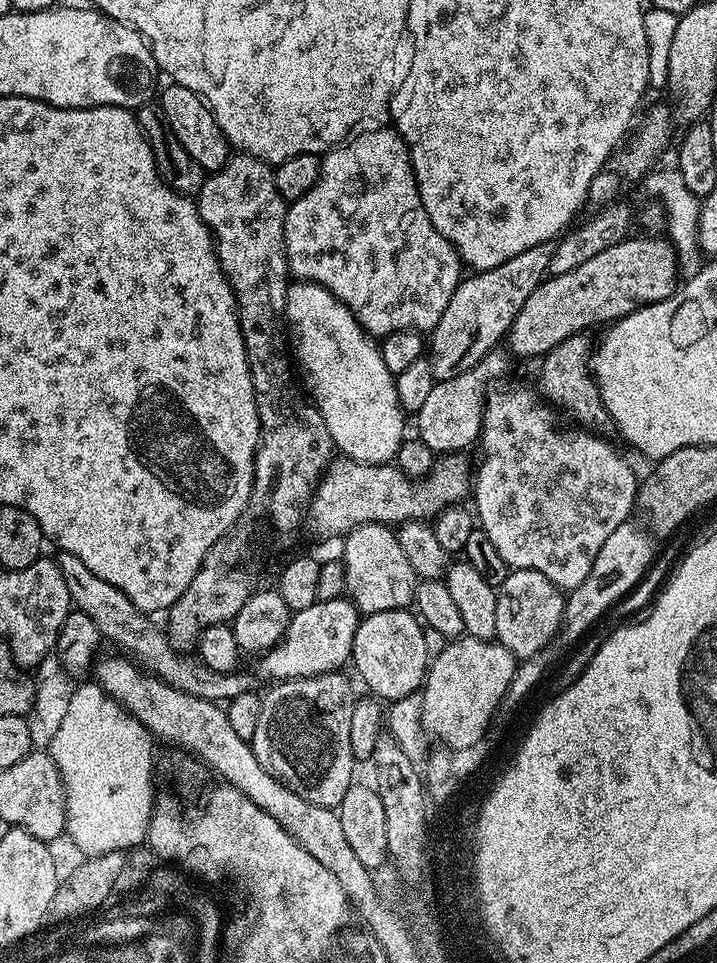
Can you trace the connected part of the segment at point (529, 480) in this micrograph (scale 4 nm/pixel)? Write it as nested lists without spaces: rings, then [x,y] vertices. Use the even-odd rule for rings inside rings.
[[[507,384],[491,387],[485,396],[483,426],[478,439],[480,465],[475,465],[474,479],[470,489],[474,515],[479,528],[484,531],[486,538],[490,538],[490,542],[494,542],[498,554],[502,554],[502,562],[506,562],[509,569],[538,570],[538,574],[546,574],[546,578],[550,578],[550,582],[554,582],[554,586],[558,586],[562,590],[571,590],[582,586],[582,582],[586,582],[586,574],[590,574],[590,566],[594,566],[594,558],[598,558],[598,550],[602,550],[602,542],[606,542],[606,538],[610,538],[610,534],[614,534],[614,530],[618,530],[618,526],[622,526],[631,517],[628,515],[633,515],[636,507],[638,476],[636,480],[636,472],[628,465],[627,458],[622,456],[610,443],[598,437],[600,435],[597,433],[574,426],[570,430],[562,430],[556,422],[555,409],[544,400],[535,387]]]

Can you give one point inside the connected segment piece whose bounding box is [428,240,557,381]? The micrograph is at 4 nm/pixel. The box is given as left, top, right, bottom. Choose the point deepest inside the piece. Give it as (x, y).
(480, 312)

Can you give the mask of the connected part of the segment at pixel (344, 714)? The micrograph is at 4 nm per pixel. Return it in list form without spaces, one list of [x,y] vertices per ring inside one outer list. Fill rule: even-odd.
[[[343,671],[327,672],[321,676],[273,683],[273,688],[263,693],[262,714],[258,714],[258,727],[254,729],[254,738],[250,741],[258,762],[262,762],[262,766],[266,766],[274,778],[294,790],[294,794],[306,798],[306,802],[333,810],[339,809],[343,796],[354,784],[350,718],[354,714],[358,692],[352,689],[351,682],[344,675]]]

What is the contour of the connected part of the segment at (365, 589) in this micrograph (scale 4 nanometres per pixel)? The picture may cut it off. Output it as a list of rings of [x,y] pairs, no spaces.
[[[363,524],[343,537],[345,570],[344,592],[356,605],[357,612],[381,612],[395,608],[407,609],[416,599],[418,577],[410,566],[395,531],[387,524]]]

